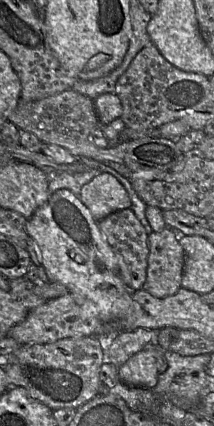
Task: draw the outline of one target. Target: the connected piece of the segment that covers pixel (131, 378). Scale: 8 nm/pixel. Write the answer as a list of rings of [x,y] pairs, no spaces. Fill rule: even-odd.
[[[151,345],[134,354],[119,367],[120,381],[134,387],[153,389],[158,383],[158,359],[165,352]]]

